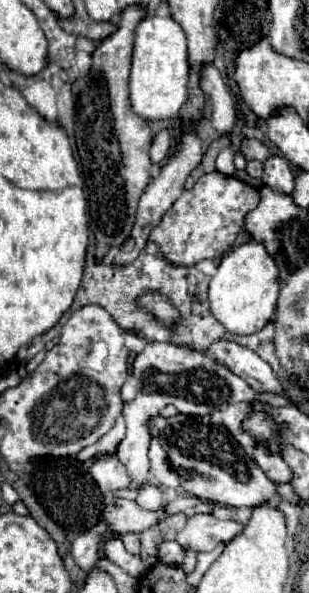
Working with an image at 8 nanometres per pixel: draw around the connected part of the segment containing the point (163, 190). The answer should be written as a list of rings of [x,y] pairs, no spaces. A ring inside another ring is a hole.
[[[187,133],[187,135],[183,135],[181,145],[179,145],[175,157],[169,159],[167,165],[161,167],[159,175],[149,183],[147,191],[143,193],[143,197],[141,197],[141,201],[139,201],[137,221],[135,221],[133,231],[131,231],[131,235],[129,235],[129,237],[133,239],[133,249],[125,249],[125,247],[121,247],[121,251],[119,251],[119,253],[115,255],[115,259],[113,259],[113,265],[129,265],[131,261],[137,259],[137,255],[141,253],[141,249],[145,247],[145,243],[149,241],[149,233],[151,233],[151,229],[153,229],[155,225],[159,225],[159,221],[161,221],[161,217],[165,215],[165,211],[175,203],[175,199],[179,199],[179,195],[183,193],[183,185],[185,185],[187,175],[189,175],[189,173],[201,163],[201,157],[203,157],[203,151],[201,151],[201,141],[199,141],[199,137],[197,137],[195,133]]]

